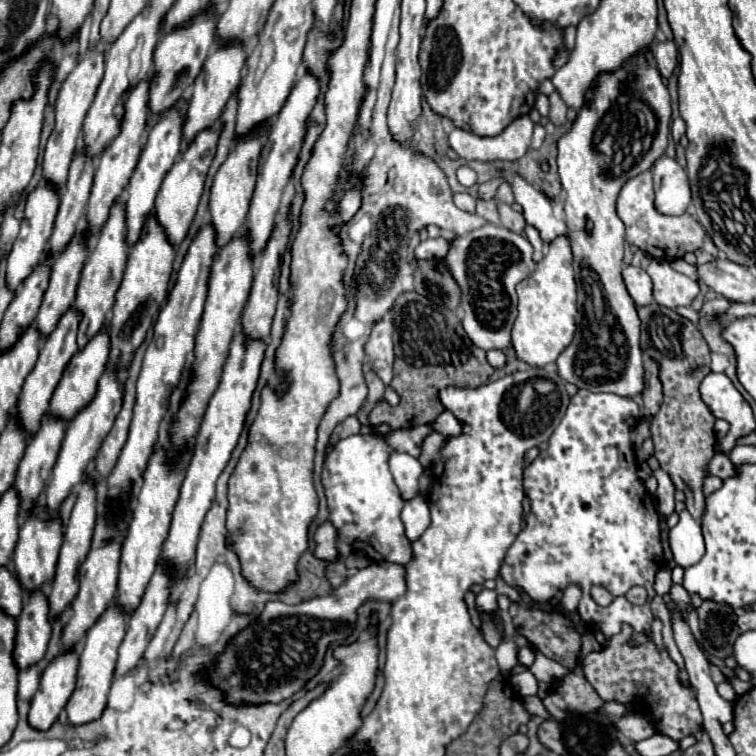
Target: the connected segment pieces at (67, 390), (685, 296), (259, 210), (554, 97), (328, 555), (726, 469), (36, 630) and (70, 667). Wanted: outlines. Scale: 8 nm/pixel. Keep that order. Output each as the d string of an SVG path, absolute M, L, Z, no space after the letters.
M108 324L102 326L102 330L86 344L86 350L80 350L72 356L72 360L68 362L56 390L54 396L50 400L50 414L58 414L58 418L66 418L70 420L78 410L82 410L96 394L96 386L98 386L98 378L104 372L104 366L108 362L108 354L110 354L110 334L108 334Z
M652 260L646 268L648 276L654 282L654 300L666 308L690 306L698 296L698 282L672 270L666 260Z
M306 70L302 74L300 82L296 82L296 86L292 88L282 110L272 118L270 134L266 134L266 138L262 140L264 148L262 148L260 164L258 164L258 182L256 182L256 190L254 190L254 198L252 198L250 214L248 214L248 222L246 222L248 234L250 234L250 250L254 254L260 254L270 238L270 232L274 228L274 216L278 212L284 186L296 164L296 158L298 158L298 152L302 148L302 140L306 134L306 124L308 124L312 108L316 106L318 96L320 96L320 82L310 70Z
M554 90L552 94L550 94L550 120L554 122L554 124L564 124L564 120L566 120L566 104L564 104L564 100L560 98L560 94Z
M326 520L322 522L318 528L316 528L316 534L314 534L314 556L318 560L324 560L324 562L336 562L342 558L340 554L340 548L338 548L338 530L336 526Z
M714 454L714 456L710 458L706 470L708 470L708 474L718 476L718 478L724 480L724 478L728 478L728 476L734 474L734 464L728 460L726 454Z
M42 590L30 592L24 602L22 614L18 616L14 662L20 670L40 662L46 654L46 646L52 634L50 606Z
M66 650L58 654L48 668L42 672L40 688L32 698L30 708L30 724L38 730L48 730L60 716L62 708L70 700L74 692L78 670L78 654L74 650Z

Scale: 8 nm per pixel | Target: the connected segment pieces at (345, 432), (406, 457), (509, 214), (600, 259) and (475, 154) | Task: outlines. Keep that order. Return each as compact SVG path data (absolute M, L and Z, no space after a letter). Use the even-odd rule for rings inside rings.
M350 416L336 427L334 432L334 438L340 440L344 436L351 436L352 434L358 434L361 429L361 424L356 416Z
M392 452L388 464L402 498L414 498L418 494L418 476L424 472L424 466L418 462L418 458L406 452Z
M498 204L498 212L500 212L500 220L502 220L502 226L516 232L516 234L524 234L524 228L526 228L526 220L520 212L514 212L508 204Z
M644 52L630 56L618 70L602 72L590 84L584 106L570 130L558 140L558 172L562 188L566 192L564 212L566 226L570 230L570 244L574 254L574 278L578 284L578 316L576 334L572 344L556 360L562 380L572 382L576 388L590 392L612 392L620 396L636 396L644 390L642 350L640 350L640 318L636 306L622 282L622 254L624 254L624 222L616 214L616 198L620 188L644 170L650 170L654 162L664 154L670 140L670 94L658 74L654 62ZM586 220L592 222L592 230L586 230Z
M530 116L516 118L502 134L494 138L476 136L462 128L454 128L448 136L448 144L464 160L518 160L530 148L532 128L534 122Z

